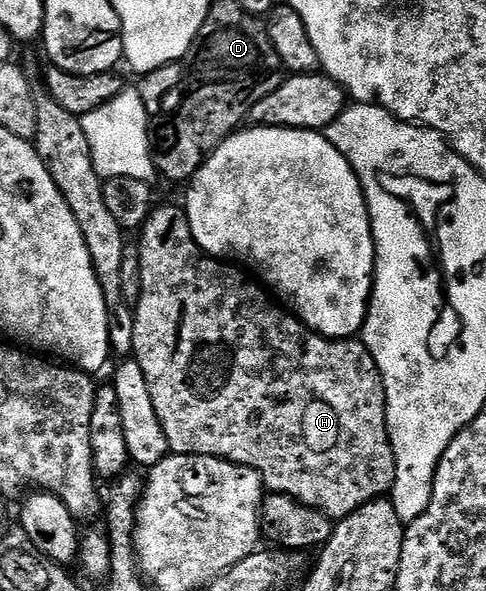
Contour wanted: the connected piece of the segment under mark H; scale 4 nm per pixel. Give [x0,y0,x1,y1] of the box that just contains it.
[133,205,395,520]

